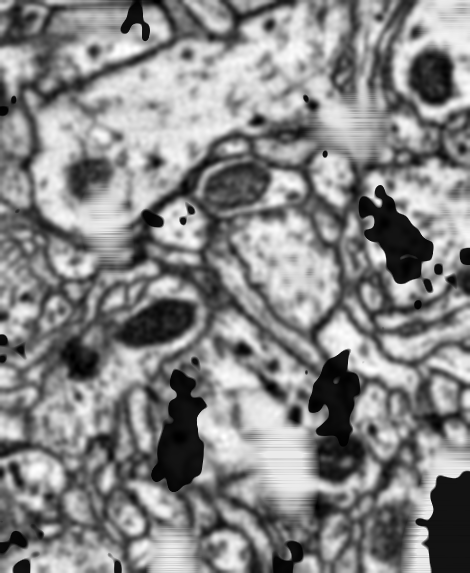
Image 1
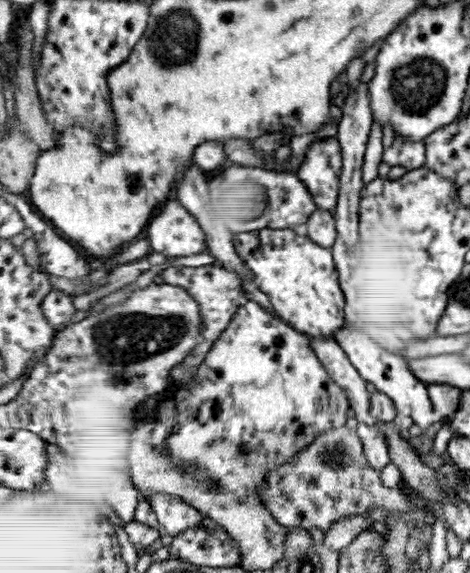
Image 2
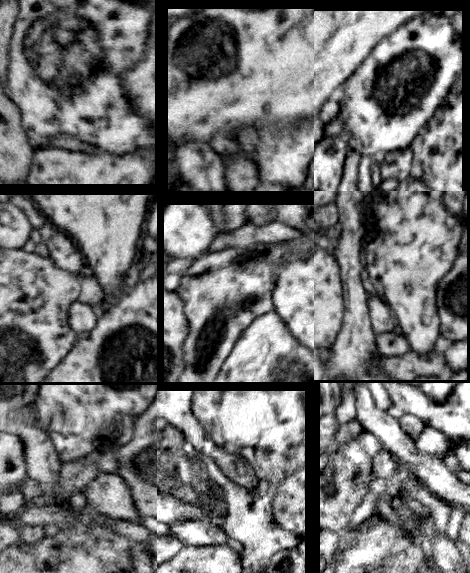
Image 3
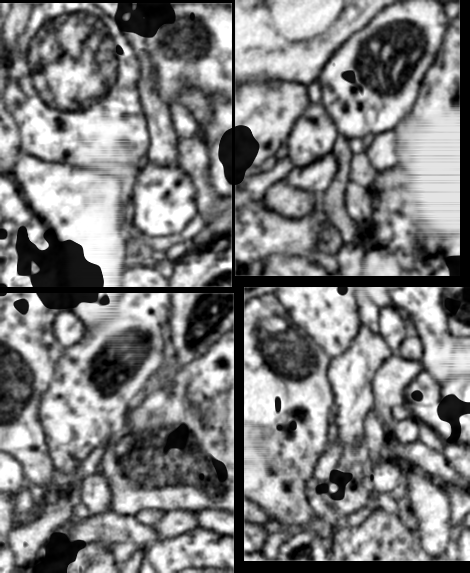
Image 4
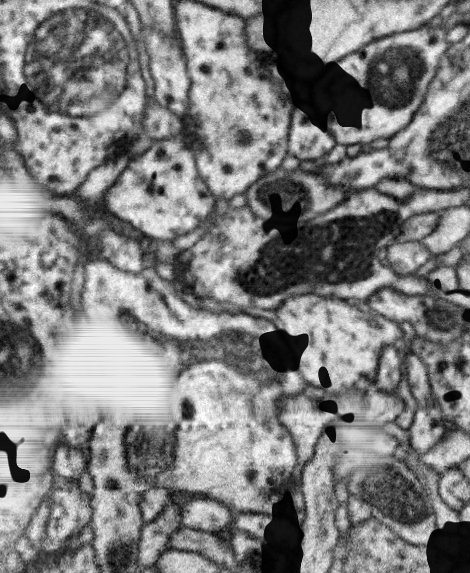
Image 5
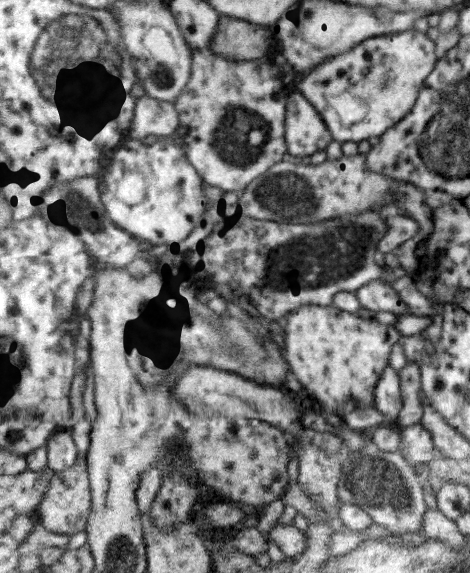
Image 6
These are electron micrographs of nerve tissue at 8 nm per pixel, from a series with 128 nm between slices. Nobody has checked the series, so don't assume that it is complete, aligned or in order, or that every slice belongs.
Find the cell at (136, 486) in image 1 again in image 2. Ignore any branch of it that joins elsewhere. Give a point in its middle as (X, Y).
(175, 517)

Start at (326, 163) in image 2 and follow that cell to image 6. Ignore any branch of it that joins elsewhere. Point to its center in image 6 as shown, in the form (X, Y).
(307, 133)

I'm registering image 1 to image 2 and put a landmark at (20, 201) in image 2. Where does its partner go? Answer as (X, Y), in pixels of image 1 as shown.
(19, 205)

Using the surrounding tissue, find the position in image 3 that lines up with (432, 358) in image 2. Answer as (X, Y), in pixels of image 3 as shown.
(427, 353)

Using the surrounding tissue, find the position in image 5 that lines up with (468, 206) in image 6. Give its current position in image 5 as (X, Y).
(468, 206)

